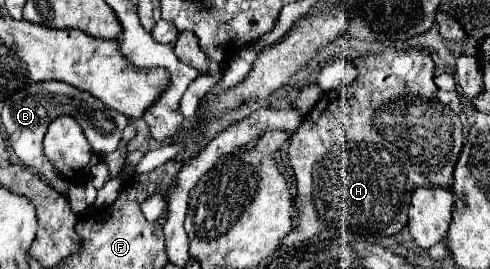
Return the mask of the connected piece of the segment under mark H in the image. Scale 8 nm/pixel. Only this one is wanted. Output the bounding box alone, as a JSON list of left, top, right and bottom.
[283,53,463,247]

